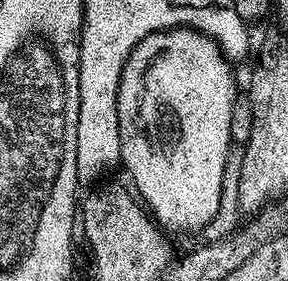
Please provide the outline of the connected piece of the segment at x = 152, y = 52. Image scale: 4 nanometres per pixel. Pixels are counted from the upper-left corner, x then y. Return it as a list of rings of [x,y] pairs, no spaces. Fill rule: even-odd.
[[[189,28],[158,30],[155,34],[144,36],[144,40],[140,40],[140,44],[136,44],[136,48],[124,64],[124,72],[120,76],[117,108],[118,123],[120,124],[120,148],[122,149],[121,165],[134,177],[134,184],[138,189],[137,197],[141,199],[145,209],[149,211],[154,221],[167,235],[186,234],[189,230],[202,232],[205,226],[216,216],[217,209],[220,207],[225,162],[228,160],[232,145],[230,141],[232,104],[236,97],[234,74],[230,71],[229,65],[231,66],[231,63],[226,55],[222,53],[222,49],[207,34],[203,34],[201,30],[191,30]]]

